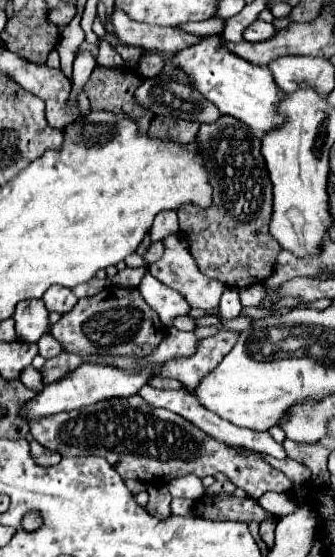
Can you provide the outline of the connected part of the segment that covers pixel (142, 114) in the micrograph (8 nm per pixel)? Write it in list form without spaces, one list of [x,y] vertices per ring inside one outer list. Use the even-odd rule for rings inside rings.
[[[95,67],[83,91],[91,101],[91,109],[107,109],[111,113],[125,113],[137,121],[141,133],[147,133],[151,113],[133,101],[135,89],[143,83],[143,77],[127,69]]]

